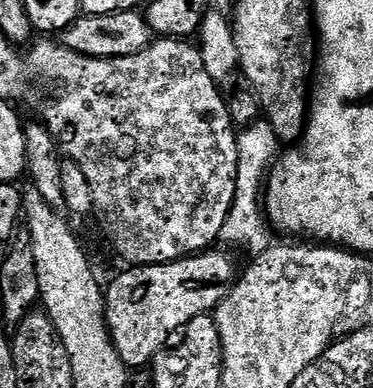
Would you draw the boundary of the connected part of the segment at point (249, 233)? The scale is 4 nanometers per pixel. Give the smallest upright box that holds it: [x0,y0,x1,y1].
[218,118,279,258]

